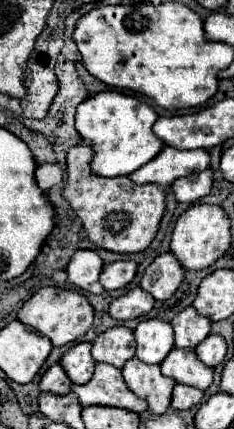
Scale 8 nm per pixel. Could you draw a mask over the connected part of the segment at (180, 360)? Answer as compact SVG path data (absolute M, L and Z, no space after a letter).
M173 348L161 362L161 374L181 384L193 384L199 390L207 390L213 382L213 368L205 366L191 348Z

